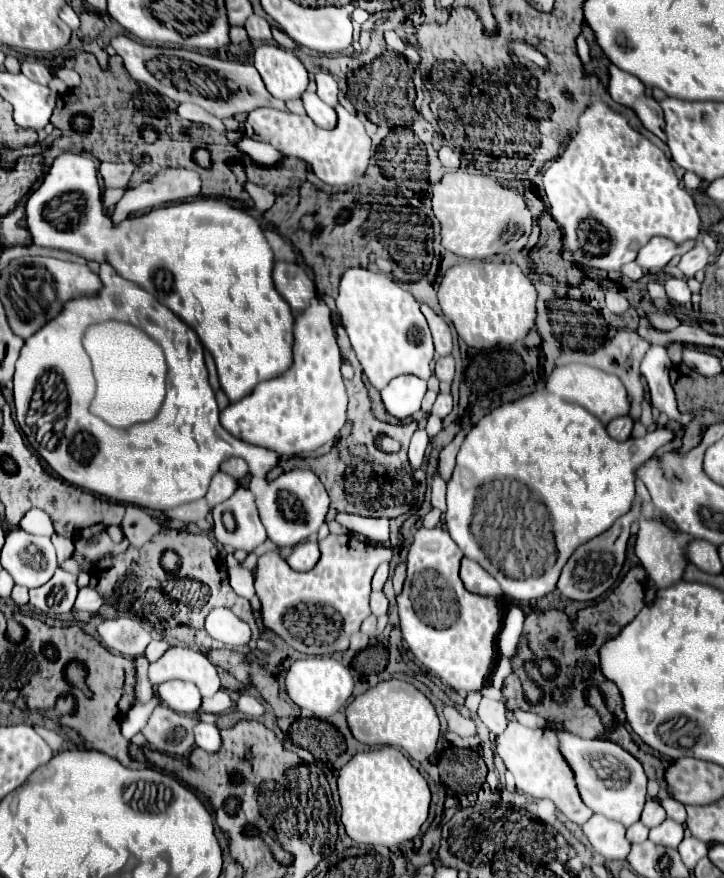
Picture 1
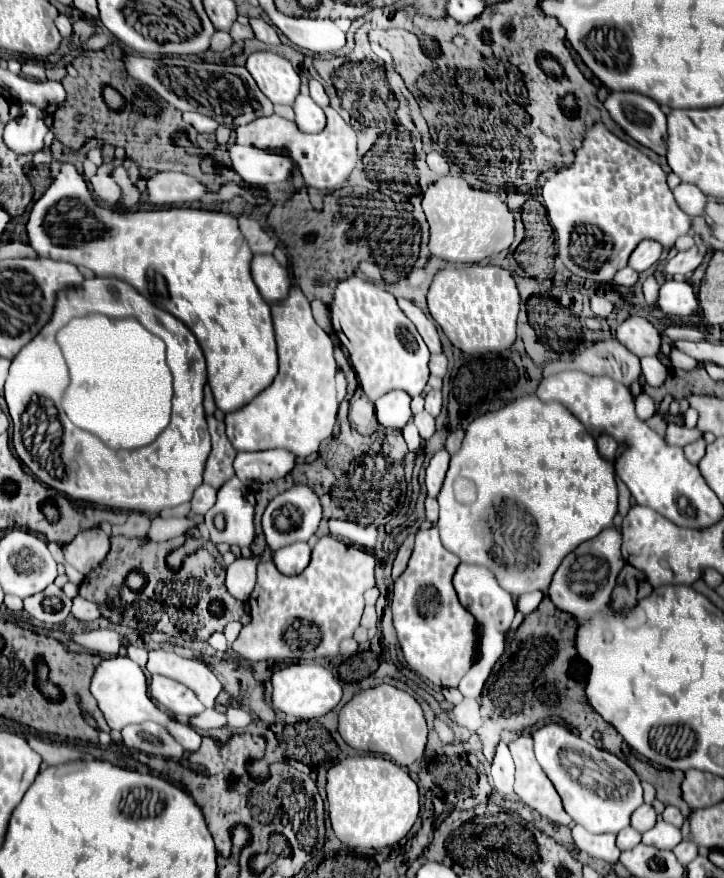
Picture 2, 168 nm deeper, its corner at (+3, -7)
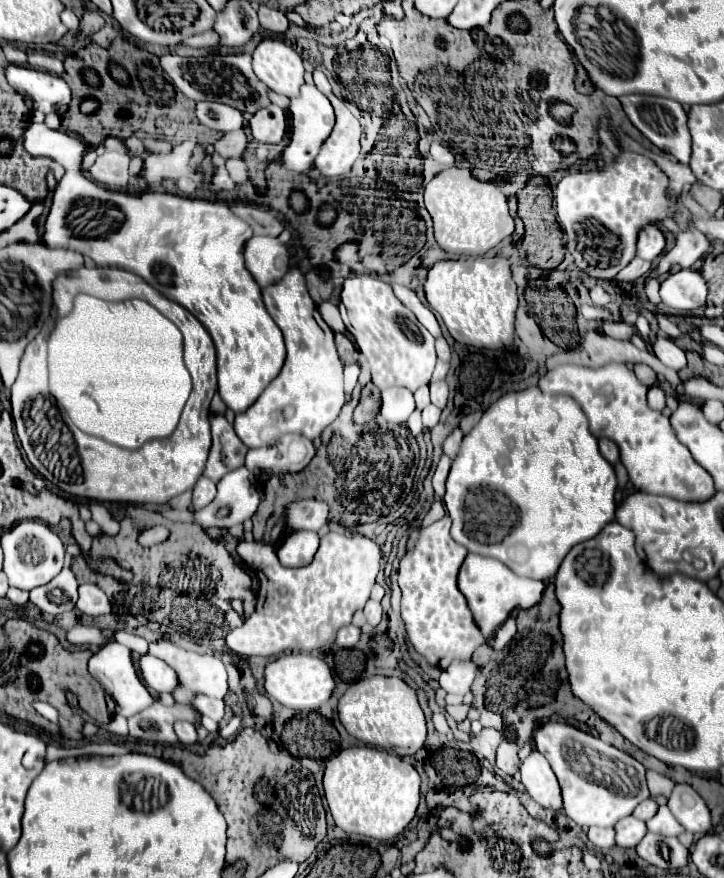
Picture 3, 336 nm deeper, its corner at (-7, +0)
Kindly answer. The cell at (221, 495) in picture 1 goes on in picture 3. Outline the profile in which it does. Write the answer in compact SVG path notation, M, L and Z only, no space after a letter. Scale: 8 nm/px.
M201 477L197 481L195 489L193 489L193 507L195 509L203 509L205 505L209 505L213 501L215 493L217 493L215 483L211 479L207 479L207 477Z

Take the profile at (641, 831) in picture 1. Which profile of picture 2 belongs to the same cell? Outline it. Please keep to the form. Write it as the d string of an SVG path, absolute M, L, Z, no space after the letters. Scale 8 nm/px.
M631 826L625 828L625 830L621 830L621 832L617 834L617 846L619 846L619 850L635 848L639 842L641 842L641 834L639 834L637 830L633 830Z

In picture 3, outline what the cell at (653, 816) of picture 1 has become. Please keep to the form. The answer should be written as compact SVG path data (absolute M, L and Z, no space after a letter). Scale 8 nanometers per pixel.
M645 799L645 801L641 801L641 803L635 807L633 815L635 815L637 819L641 819L641 821L649 821L649 819L655 815L655 811L657 811L657 803L655 803L653 799Z

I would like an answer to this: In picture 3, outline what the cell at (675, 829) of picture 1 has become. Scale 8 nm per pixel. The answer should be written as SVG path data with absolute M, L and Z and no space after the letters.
M661 805L657 809L657 813L647 821L647 829L651 833L659 833L663 837L677 837L679 833L683 833L685 829L675 821L675 817L671 815L671 811L667 809L667 805Z

